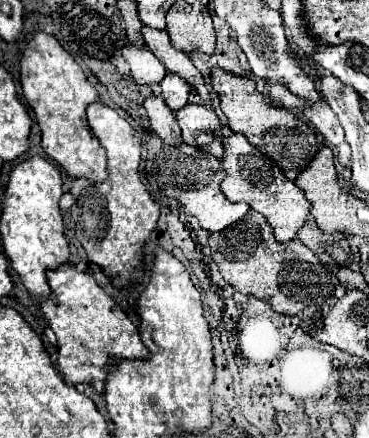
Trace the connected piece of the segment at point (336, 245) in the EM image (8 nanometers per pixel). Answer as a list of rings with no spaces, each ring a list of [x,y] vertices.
[[[309,217],[305,221],[305,225],[299,229],[297,237],[301,239],[301,243],[305,247],[309,247],[323,263],[331,265],[337,263],[341,267],[349,267],[351,265],[351,249],[347,245],[345,235],[341,233],[333,233],[333,235],[325,235],[317,225],[315,219]]]

